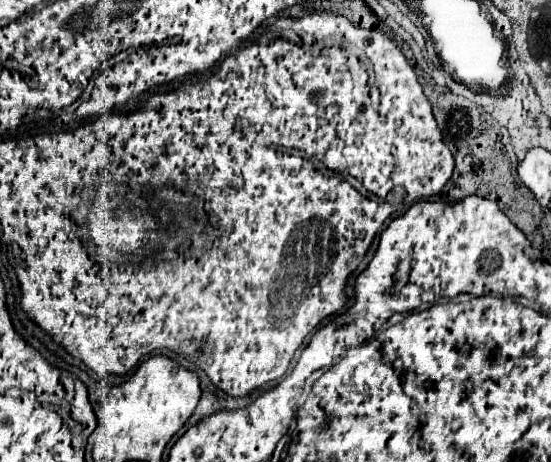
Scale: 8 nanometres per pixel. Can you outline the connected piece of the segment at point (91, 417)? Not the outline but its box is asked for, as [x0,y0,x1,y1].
[73,380,97,438]

